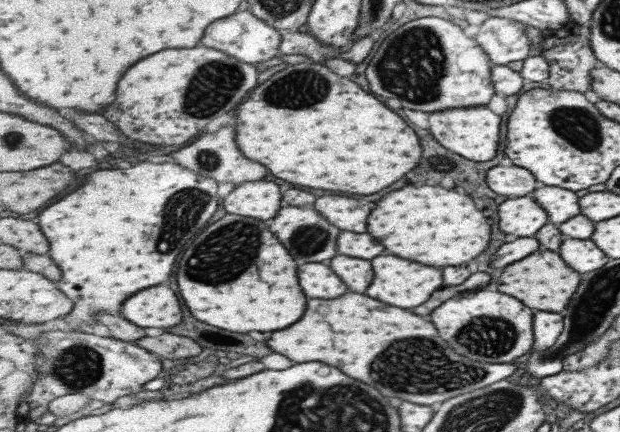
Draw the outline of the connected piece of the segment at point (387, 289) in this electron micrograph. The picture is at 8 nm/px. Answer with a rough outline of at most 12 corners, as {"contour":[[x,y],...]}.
{"contour":[[396,255],[372,263],[366,295],[404,309],[444,285],[442,269]]}

